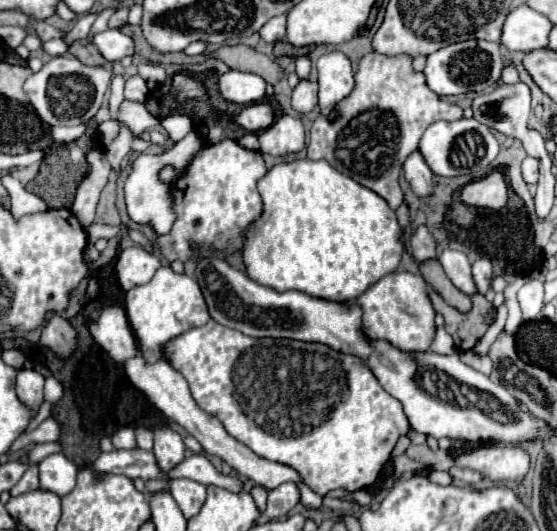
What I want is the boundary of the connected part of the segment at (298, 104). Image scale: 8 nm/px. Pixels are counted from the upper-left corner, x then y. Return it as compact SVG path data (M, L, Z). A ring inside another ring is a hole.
M299 81L293 89L293 107L299 113L307 113L317 105L317 83L315 81Z

